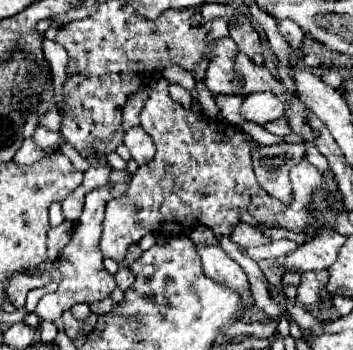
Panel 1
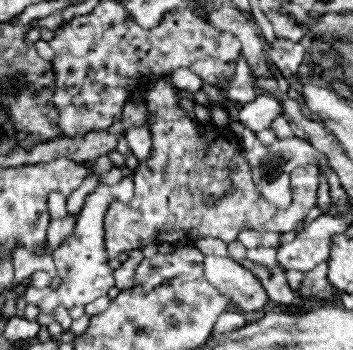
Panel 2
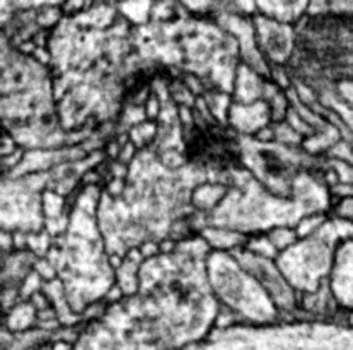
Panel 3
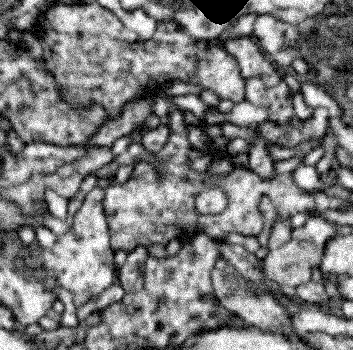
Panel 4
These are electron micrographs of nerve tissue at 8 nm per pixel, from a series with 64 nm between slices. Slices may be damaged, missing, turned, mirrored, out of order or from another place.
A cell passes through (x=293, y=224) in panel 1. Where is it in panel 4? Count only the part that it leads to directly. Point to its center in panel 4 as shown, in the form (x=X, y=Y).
(x=157, y=204)

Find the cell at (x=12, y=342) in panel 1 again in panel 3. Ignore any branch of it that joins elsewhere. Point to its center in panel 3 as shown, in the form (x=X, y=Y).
(x=23, y=318)

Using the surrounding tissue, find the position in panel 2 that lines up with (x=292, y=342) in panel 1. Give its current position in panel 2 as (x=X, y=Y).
(x=296, y=335)

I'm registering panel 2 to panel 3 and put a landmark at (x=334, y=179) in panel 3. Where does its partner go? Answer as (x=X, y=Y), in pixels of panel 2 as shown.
(x=324, y=176)

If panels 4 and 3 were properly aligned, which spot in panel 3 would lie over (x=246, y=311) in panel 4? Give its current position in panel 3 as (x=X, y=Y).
(x=247, y=314)

